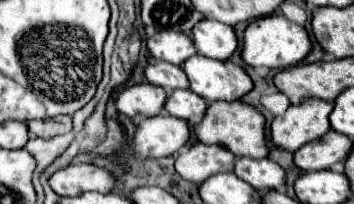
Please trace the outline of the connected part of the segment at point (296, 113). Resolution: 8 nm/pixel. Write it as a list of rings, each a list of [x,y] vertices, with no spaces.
[[[309,99],[301,105],[291,105],[283,115],[271,123],[271,139],[277,147],[295,153],[299,147],[321,139],[329,127],[329,113],[333,103]]]

